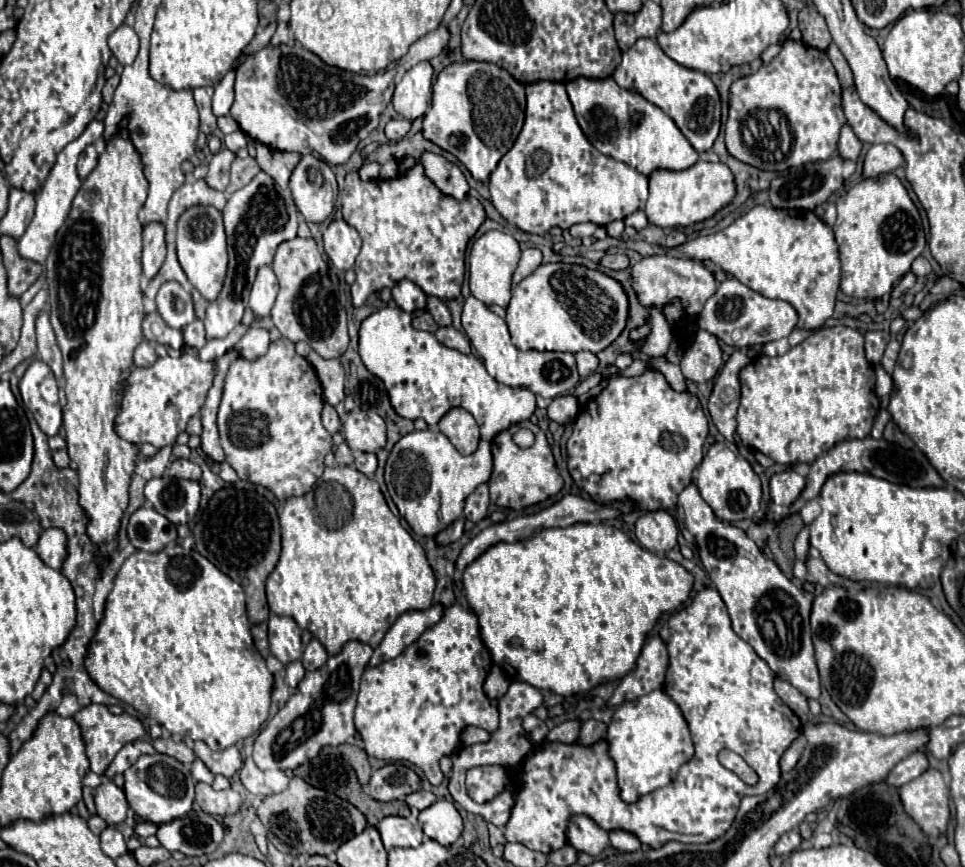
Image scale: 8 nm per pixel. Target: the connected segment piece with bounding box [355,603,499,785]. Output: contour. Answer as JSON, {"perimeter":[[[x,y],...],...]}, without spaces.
{"perimeter":[[[459,603],[445,607],[441,621],[429,627],[399,657],[365,669],[355,707],[355,727],[363,739],[365,753],[369,757],[385,761],[409,761],[425,773],[431,785],[441,785],[439,759],[459,753],[459,749],[463,747],[463,729],[475,725],[493,733],[499,727],[499,709],[491,705],[491,701],[483,693],[483,683],[489,669],[491,655],[479,637],[477,615],[463,609]]]}

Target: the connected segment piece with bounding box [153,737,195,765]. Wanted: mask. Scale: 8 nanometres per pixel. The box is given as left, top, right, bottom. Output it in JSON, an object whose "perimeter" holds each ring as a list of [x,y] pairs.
{"perimeter":[[[159,737],[153,741],[153,747],[157,749],[157,753],[163,753],[163,755],[169,755],[169,757],[175,757],[177,761],[181,763],[193,763],[195,761],[195,753],[193,749],[189,749],[183,741],[179,739],[171,739],[171,737]]]}

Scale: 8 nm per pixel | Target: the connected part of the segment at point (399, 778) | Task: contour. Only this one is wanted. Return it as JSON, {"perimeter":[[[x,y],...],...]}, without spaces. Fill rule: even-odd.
{"perimeter":[[[389,763],[377,769],[369,781],[369,797],[375,801],[405,799],[409,793],[421,787],[421,779],[409,767],[401,763]]]}

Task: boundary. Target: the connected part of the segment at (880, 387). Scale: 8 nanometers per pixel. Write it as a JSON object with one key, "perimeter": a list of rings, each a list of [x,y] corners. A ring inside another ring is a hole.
{"perimeter":[[[875,365],[875,373],[877,373],[877,385],[875,385],[875,391],[877,391],[877,397],[881,399],[881,407],[887,409],[889,399],[891,399],[891,395],[895,393],[895,383],[893,383],[891,375],[889,375],[881,365]]]}

